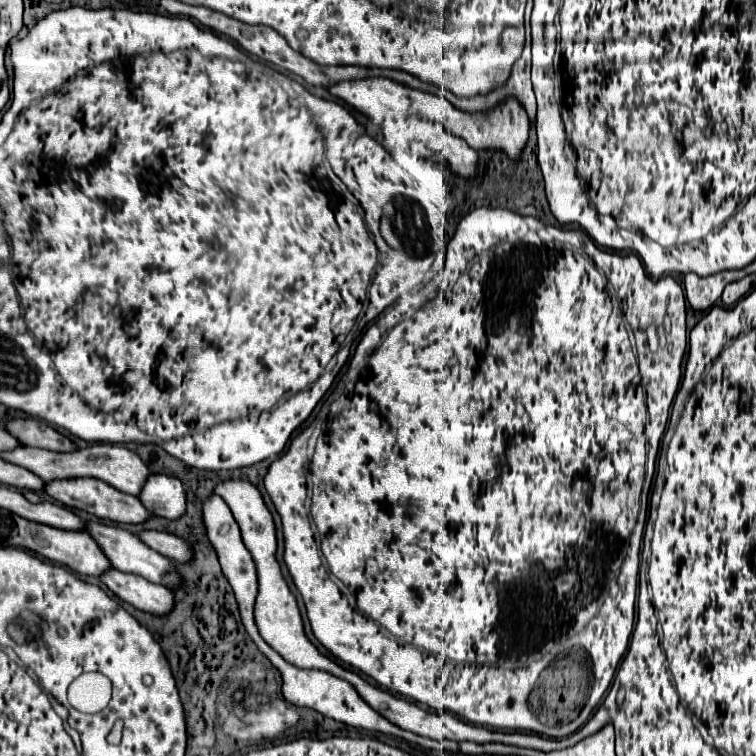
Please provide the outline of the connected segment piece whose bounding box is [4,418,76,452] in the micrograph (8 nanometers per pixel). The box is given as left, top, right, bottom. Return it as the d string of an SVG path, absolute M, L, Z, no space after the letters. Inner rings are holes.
M36 418L10 420L4 424L4 430L24 446L36 446L36 448L46 448L54 452L70 452L76 448L66 436L62 436L52 426Z

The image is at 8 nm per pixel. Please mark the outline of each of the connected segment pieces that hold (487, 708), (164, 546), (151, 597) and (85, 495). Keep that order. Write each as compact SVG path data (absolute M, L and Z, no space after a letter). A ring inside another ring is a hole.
M481 207L481 208L477 208L477 209L475 209L475 210L472 210L472 212L470 212L470 214L468 214L468 216L464 216L464 218L462 218L462 220L460 220L460 224L458 224L458 228L456 228L456 234L454 234L454 238L450 238L450 240L449 240L449 241L448 241L448 243L447 243L447 248L446 248L446 261L445 261L445 267L444 267L444 272L442 272L442 274L440 274L440 276L436 276L436 278L434 278L434 280L432 280L432 282L430 282L430 284L428 284L428 286L426 286L426 288L424 288L424 290L422 290L422 292L420 292L420 296L418 296L418 299L417 299L417 298L415 298L415 296L413 296L413 297L411 297L411 298L404 298L404 297L403 297L403 298L402 298L402 297L401 297L401 298L399 298L399 300L398 300L398 301L397 301L397 302L396 302L396 303L395 303L395 304L394 304L394 305L392 305L392 306L389 306L389 307L388 307L388 308L386 308L386 309L385 309L385 310L384 310L384 312L383 312L383 313L382 313L382 314L381 314L381 315L380 315L380 316L379 316L379 318L378 318L378 320L376 320L376 321L374 321L374 322L373 322L373 324L372 324L372 325L371 325L371 326L370 326L370 328L368 328L368 332L366 332L366 334L364 334L364 338L362 338L362 340L360 340L360 344L358 344L358 350L356 350L356 356L354 356L354 362L352 362L352 368L354 368L354 374L352 374L352 380L350 380L350 382L348 382L348 384L346 384L346 390L344 390L344 394L342 394L342 396L340 396L340 398L338 398L338 400L336 400L336 402L332 402L332 406L330 406L330 410L328 410L328 418L326 418L326 422L324 422L324 424L322 424L322 423L321 423L321 421L320 421L320 420L318 420L318 421L314 421L314 422L313 422L313 423L311 423L311 424L310 424L310 425L309 425L309 426L308 426L308 427L307 427L307 428L306 428L306 429L304 429L304 430L303 430L303 431L302 431L302 432L300 432L300 433L299 433L299 434L298 434L298 436L296 436L296 438L294 438L294 440L292 440L292 444L290 444L290 448L288 448L288 452L286 452L286 454L282 454L282 456L280 456L280 458L278 458L278 460L274 460L274 462L272 462L272 464L270 464L270 468L268 468L268 474L266 474L266 478L264 478L264 486L266 486L266 490L268 490L268 494L270 494L270 498L272 498L272 502L274 502L274 506L276 506L276 510L278 510L278 514L280 514L280 518L281 518L281 521L282 521L282 528L283 528L283 534L284 534L284 542L285 542L285 544L284 544L284 562L285 562L285 564L286 564L286 567L287 567L287 569L288 569L288 572L289 572L289 575L290 575L290 577L291 577L291 579L292 579L292 580L294 580L294 584L295 584L295 586L296 586L296 588L298 588L298 592L300 592L300 594L301 594L301 596L302 596L302 598L303 598L303 600L304 600L304 604L305 604L305 606L306 606L306 611L307 611L307 617L308 617L308 620L309 620L309 622L310 622L310 626L311 626L311 629L312 629L312 632L314 632L314 636L316 636L316 638L318 638L318 640L320 640L320 644L322 644L322 646L324 646L324 648L328 648L328 650L330 650L330 652L332 652L332 654L334 654L334 656L338 656L338 658L340 658L340 660L342 660L342 662L346 662L346 664L350 664L350 666L354 666L354 668L358 668L358 670L362 670L362 672L364 672L364 674L366 674L366 676L370 676L370 678L374 678L374 680L376 680L376 682L378 682L378 684L380 684L380 687L382 687L382 688L388 688L388 690L392 690L392 692L394 692L394 693L397 693L397 694L401 694L401 695L402 695L402 696L403 696L403 697L404 697L404 698L406 698L406 699L409 699L409 700L411 700L411 701L414 701L414 702L417 702L417 703L420 703L420 704L422 704L422 705L423 705L423 706L425 706L425 707L427 707L427 708L429 708L429 709L431 709L431 708L432 708L432 709L433 709L433 710L438 710L438 712L452 712L452 714L456 714L456 716L458 716L458 718L462 718L462 720L466 720L466 722L470 722L470 724L476 724L476 726L486 726L486 728L494 728L494 730L532 730L532 732L538 732L538 734L540 734L540 736L550 736L550 738L564 738L564 736L570 736L570 730L566 730L566 728L560 728L560 727L561 727L561 726L562 726L562 725L564 725L564 726L565 726L565 725L568 725L568 724L569 724L569 723L570 723L570 722L571 722L571 721L573 721L573 720L574 720L574 719L576 719L576 718L577 718L577 717L578 717L578 714L580 714L580 712L581 712L581 710L582 710L582 708L584 708L584 706L586 706L586 708L584 708L584 712L586 712L586 714L592 714L592 710L594 710L594 708L596 708L596 706L598 706L598 702L600 702L600 700L602 700L602 699L603 699L603 697L604 697L604 694L605 694L605 692L606 692L606 690L608 690L608 687L609 687L609 686L610 686L610 684L612 684L612 678L614 678L614 674L616 674L616 668L618 668L618 664L620 664L620 660L622 660L622 656L624 656L624 652L626 652L626 648L628 648L628 642L630 642L630 638L631 638L631 636L632 636L632 633L633 633L633 630L634 630L634 624L635 624L635 603L636 603L636 598L637 598L637 590L638 590L638 570L639 570L639 565L640 565L640 552L641 552L641 545L642 545L642 542L643 542L643 534L644 534L644 528L645 528L645 523L646 523L646 519L647 519L647 513L648 513L648 505L649 505L649 495L650 495L650 492L651 492L651 488L652 488L652 484L653 484L653 480L654 480L654 476L655 476L655 471L656 471L656 463L657 463L657 458L658 458L658 453L659 453L659 449L660 449L660 443L661 443L661 438L662 438L662 435L663 435L663 433L664 433L664 430L666 430L666 424L667 424L667 422L668 422L668 416L669 416L669 414L670 414L670 408L671 408L671 406L672 406L672 403L673 403L673 400L674 400L674 398L675 398L675 396L676 396L676 393L677 393L677 391L678 391L678 389L679 389L679 386L680 386L680 383L681 383L681 378L682 378L682 377L681 377L681 376L682 376L682 367L681 367L681 365L682 365L682 362L683 362L683 360L685 360L685 359L684 359L684 358L685 358L685 356L686 356L686 353L685 353L685 352L686 352L686 348L688 348L688 338L686 338L686 334L688 334L688 332L686 332L686 300L684 300L684 290L682 290L682 286L680 286L680 284L678 284L678 282L676 282L676 280L674 280L674 278L670 278L670 276L666 276L666 278L660 278L660 280L650 280L650 276L648 276L648 274L646 274L646 270L644 270L644 266L642 266L642 264L640 264L640 258L638 258L638 256L636 256L636 254L626 254L626 256L622 256L622 254L616 254L616 252L608 252L608 250L602 250L602 248L598 248L598 246L596 246L596 244L594 244L594 242L592 242L592 240L590 240L590 238L588 238L588 236L586 236L586 232L582 232L582 230L560 230L560 228L554 228L554 226L544 226L544 224L542 224L542 222L540 222L540 220L538 220L538 218L532 218L532 216L520 216L520 214L514 214L514 212L510 212L510 210L506 210L506 209L503 209L503 208L488 208L488 207ZM610 268L612 268L612 288L614 288L614 294L612 294L612 300L610 300L610 282L608 282L608 276L610 276ZM308 472L310 472L310 478L312 478L312 504L310 504L310 514L312 514L312 520L314 520L314 524L316 524L316 528L318 528L318 532L320 532L320 548L322 548L322 554L324 554L324 558L326 558L326 562L328 562L328 568L330 568L330 572L332 572L332 574L331 574L331 573L329 573L329 572L328 572L328 570L326 570L326 568L325 568L325 567L324 567L324 566L322 566L322 558L320 558L320 556L318 556L318 551L319 551L319 547L318 547L318 544L319 544L319 541L318 541L318 539L316 539L316 537L314 537L314 532L312 532L312 528L310 528L310 524L311 524L311 523L310 523L310 521L311 521L311 518L310 518L310 516L309 516L309 515L308 515L308 512L307 512L307 510L306 510L306 506L304 506L304 504L306 504L306 499L307 499L307 496L308 496L308 495L307 495L307 494L306 494L306 488L307 488L307 480L306 480L306 476L307 476L307 474L308 474ZM366 616L370 616L370 618L372 618L372 620L376 620L376 622L366 622ZM574 616L592 616L592 618L594 618L594 620L588 620L588 624L586 624L586 628L582 628L582 632L578 632L578 636L576 636L576 646L578 646L578 644L582 644L582 648L586 648L586 652L590 652L590 658L592 658L592 666L594 666L594 660L604 660L604 666L600 666L600 664L598 664L598 666L594 666L594 688L590 688L590 700L588 700L588 702L586 702L586 696L584 696L584 694L582 694L582 686L586 686L586 684L588 684L588 674L590 674L590 672L592 672L592 668L590 668L590 662L588 662L588 654L586 654L586 652L584 652L584 650L582 650L582 648L574 648L574 650L570 650L570 652L568 652L568 654L566 654L566 656L562 656L562 658L558 658L558 660L554 660L554 662L552 662L552 664L550 664L550 666L548 666L548 668L544 668L544 664L542 664L542 656L546 656L546 642L550 642L550 632L562 632L562 634L566 634L566 632L570 632L570 630L568 630L568 628L570 628L570 620L574 620Z
M142 530L138 532L138 538L166 558L184 560L184 562L190 558L190 546L174 534L158 532L158 530Z
M110 568L100 576L100 580L118 598L150 614L170 612L170 604L174 604L174 596L170 596L170 590L166 586L148 582L146 578L136 574L126 574L116 568Z
M66 478L66 480L52 480L46 482L44 492L48 496L52 496L54 500L62 502L68 508L76 508L76 510L84 510L88 514L94 514L98 518L104 520L114 520L114 522L122 522L122 524L140 524L144 522L150 512L140 504L140 500L136 496L118 492L116 488L112 488L110 484L96 480L96 478Z

